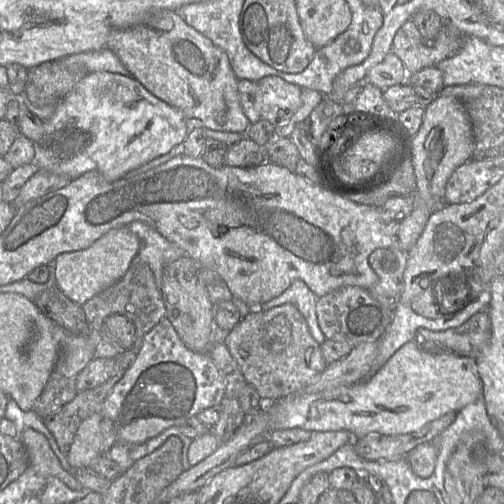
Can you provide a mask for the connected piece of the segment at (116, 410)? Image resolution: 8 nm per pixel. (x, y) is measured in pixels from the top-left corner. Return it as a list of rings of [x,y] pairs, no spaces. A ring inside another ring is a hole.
[[[164,317],[144,336],[135,360],[111,390],[100,413],[113,422],[118,442],[138,445],[168,428],[181,426],[207,408],[218,406],[225,397],[225,388],[225,379],[209,353],[197,353],[187,348],[172,323]]]

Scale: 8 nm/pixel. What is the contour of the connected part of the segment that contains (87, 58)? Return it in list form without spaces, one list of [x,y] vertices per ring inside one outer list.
[[[109,49],[73,54],[58,61],[62,61],[64,65],[83,65],[88,73],[107,71],[131,76],[118,57]]]

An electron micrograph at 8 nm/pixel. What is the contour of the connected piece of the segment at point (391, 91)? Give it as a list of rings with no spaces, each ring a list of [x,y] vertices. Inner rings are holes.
[[[400,83],[384,90],[384,98],[397,113],[415,106],[426,107],[437,95],[412,83]]]

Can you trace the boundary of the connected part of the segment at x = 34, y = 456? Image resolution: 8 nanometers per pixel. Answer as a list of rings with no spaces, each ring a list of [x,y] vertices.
[[[27,428],[21,433],[20,440],[26,448],[29,466],[37,473],[56,477],[71,490],[82,489],[80,483],[63,469],[43,434]]]

